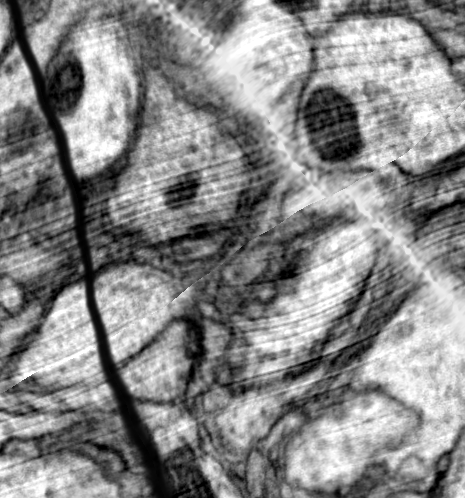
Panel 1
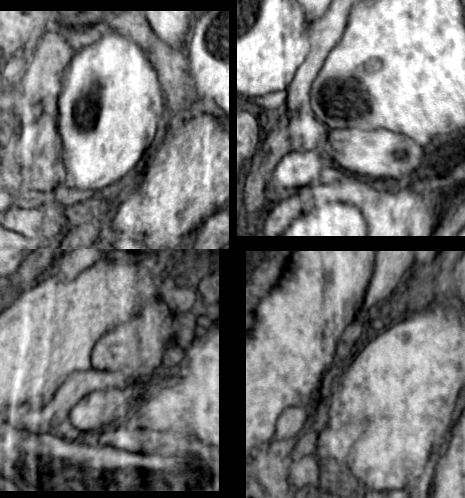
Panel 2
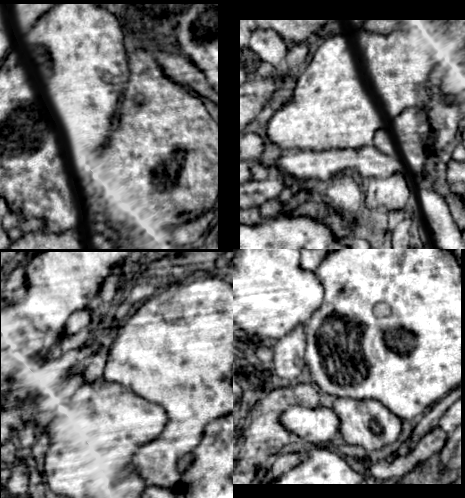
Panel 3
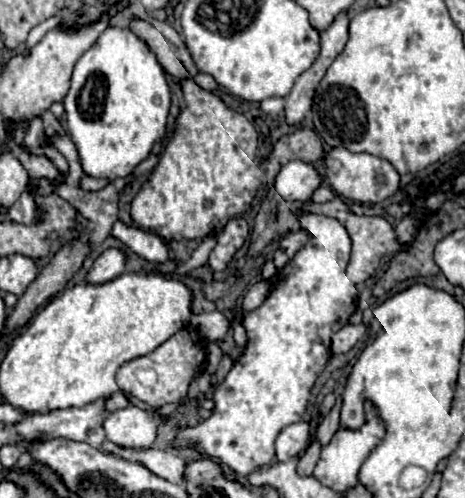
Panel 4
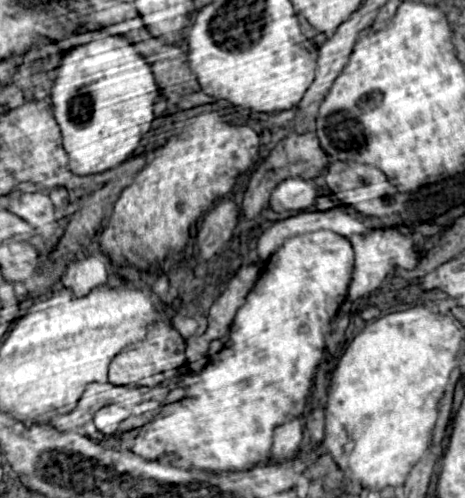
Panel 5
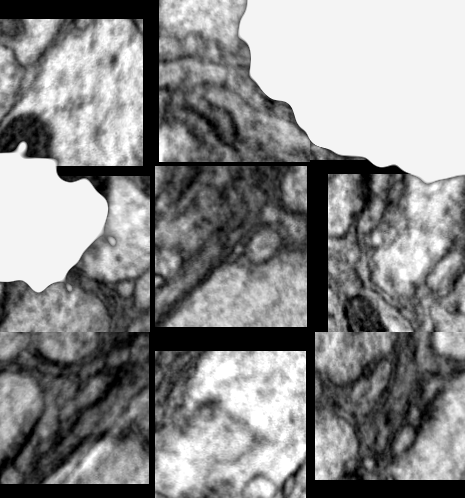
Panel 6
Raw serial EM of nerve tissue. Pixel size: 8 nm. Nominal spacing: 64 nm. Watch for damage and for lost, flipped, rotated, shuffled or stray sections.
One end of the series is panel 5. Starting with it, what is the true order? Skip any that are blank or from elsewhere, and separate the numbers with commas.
5, 2, 4, 6, 1, 3

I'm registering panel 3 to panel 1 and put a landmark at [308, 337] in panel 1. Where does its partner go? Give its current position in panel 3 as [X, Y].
[46, 330]

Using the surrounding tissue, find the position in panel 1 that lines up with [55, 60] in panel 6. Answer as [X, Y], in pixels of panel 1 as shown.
[344, 40]

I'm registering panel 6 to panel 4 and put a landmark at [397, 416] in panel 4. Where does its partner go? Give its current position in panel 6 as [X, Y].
[242, 427]

